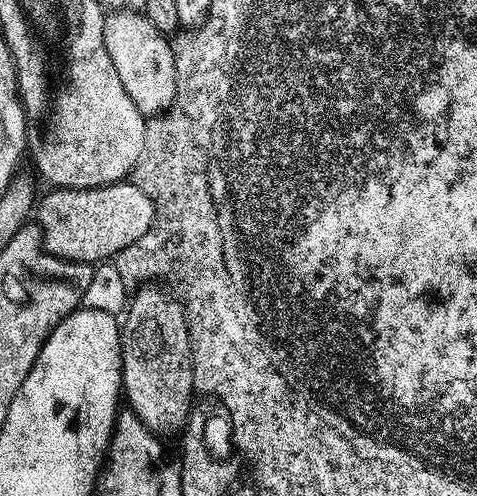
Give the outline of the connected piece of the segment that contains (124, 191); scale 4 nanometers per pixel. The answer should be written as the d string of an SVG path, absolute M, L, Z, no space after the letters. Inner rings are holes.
M131 180L97 188L48 191L37 202L37 225L43 233L43 249L65 260L98 264L106 258L114 259L125 247L151 231L155 219L155 206Z

